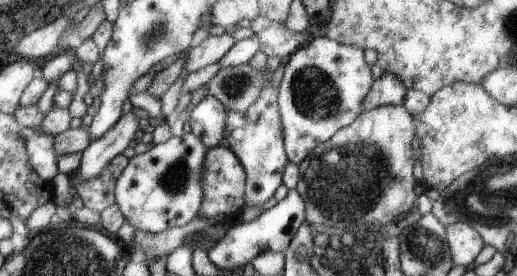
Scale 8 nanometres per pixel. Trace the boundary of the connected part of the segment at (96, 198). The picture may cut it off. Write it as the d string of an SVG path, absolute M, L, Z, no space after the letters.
M122 154L113 156L95 178L81 182L81 184L79 184L77 172L73 171L67 174L67 177L71 177L71 184L73 184L71 192L72 190L75 191L74 194L77 194L77 197L81 199L84 208L95 213L101 213L105 207L114 203L115 182L127 162L127 158Z

